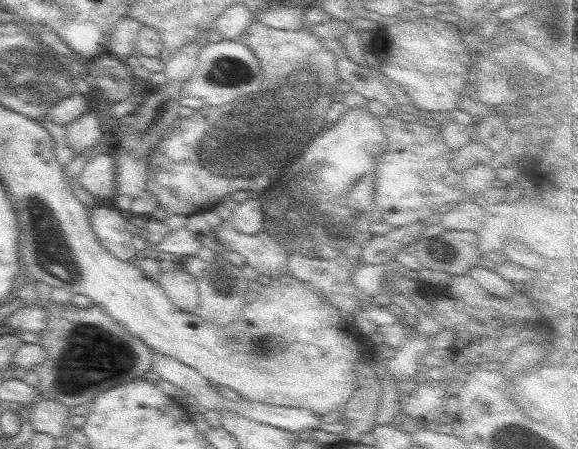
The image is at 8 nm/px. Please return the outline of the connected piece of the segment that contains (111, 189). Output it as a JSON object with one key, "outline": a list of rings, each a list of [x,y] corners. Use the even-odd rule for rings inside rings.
{"outline":[[[99,155],[83,168],[77,181],[95,197],[116,197],[117,162],[111,155]]]}

